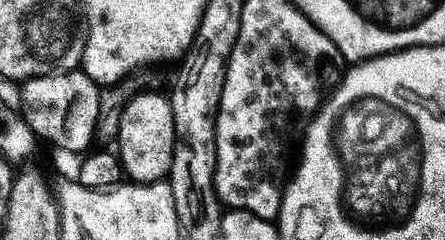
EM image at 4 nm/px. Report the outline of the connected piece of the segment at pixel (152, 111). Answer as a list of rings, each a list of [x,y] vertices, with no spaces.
[[[141,91],[130,98],[122,108],[116,145],[122,172],[131,182],[161,182],[174,158],[174,116],[169,96]]]

